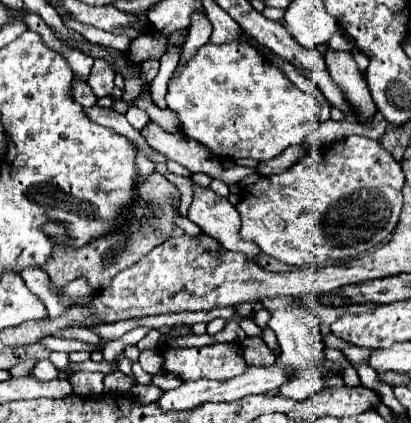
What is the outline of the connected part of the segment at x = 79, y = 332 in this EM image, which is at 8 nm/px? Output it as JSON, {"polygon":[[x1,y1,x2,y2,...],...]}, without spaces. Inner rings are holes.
{"polygon":[[66,327,66,329,60,329,54,333,54,337,64,337,64,339,78,339,78,341,84,341,84,343,92,343,92,345,98,345,100,343,100,337,94,335,88,327]]}

